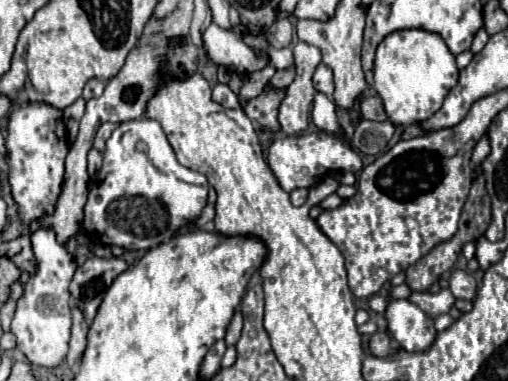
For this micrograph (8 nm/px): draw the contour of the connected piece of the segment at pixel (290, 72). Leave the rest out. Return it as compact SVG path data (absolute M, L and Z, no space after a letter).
M289 66L285 70L277 70L275 76L271 78L271 84L275 88L287 88L293 82L293 78L295 78L295 66Z

